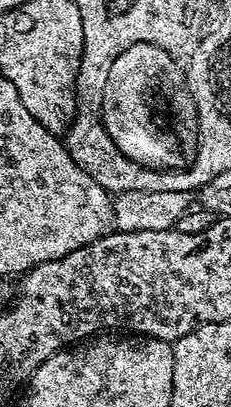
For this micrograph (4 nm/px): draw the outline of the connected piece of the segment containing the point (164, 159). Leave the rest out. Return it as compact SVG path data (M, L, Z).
M137 42L132 46L128 46L127 49L120 51L112 58L107 69L106 78L100 85L102 87L102 109L100 108L100 116L102 118L102 125L106 129L106 134L110 136L111 146L119 154L146 166L147 169L185 169L194 162L198 154L198 112L196 111L196 103L190 90L190 83L186 80L186 69L183 66L178 66L178 61L174 57L177 56L169 49L162 49L160 46L148 42Z

